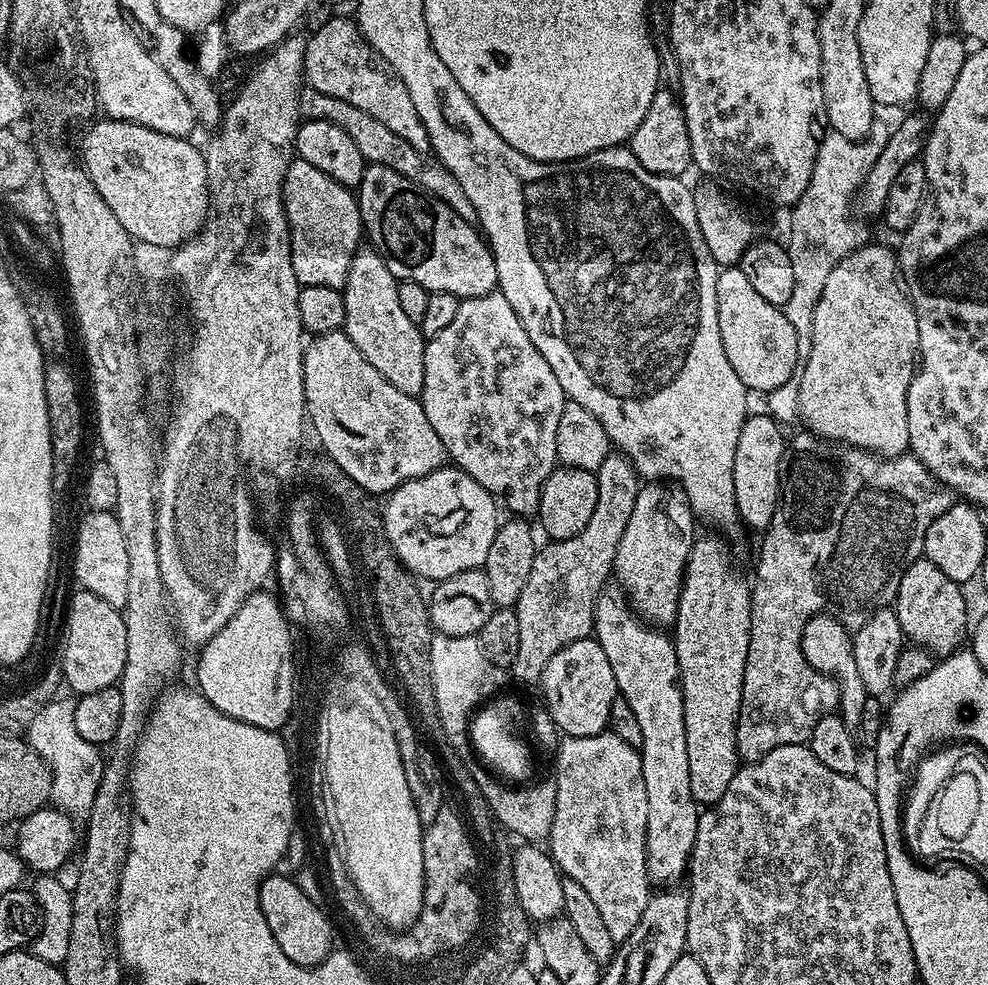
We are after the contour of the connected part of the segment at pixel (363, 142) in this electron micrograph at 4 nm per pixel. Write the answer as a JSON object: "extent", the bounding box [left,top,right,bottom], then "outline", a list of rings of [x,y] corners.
{"extent":[300,86,478,225],"outline":[[[304,86],[300,90],[300,115],[304,120],[334,122],[338,130],[344,131],[354,141],[354,147],[360,151],[362,158],[368,164],[386,166],[386,170],[394,170],[394,174],[402,174],[402,178],[409,180],[425,196],[431,196],[433,200],[448,204],[450,210],[454,210],[454,214],[462,218],[462,222],[478,225],[478,210],[474,210],[470,198],[466,198],[466,190],[462,190],[458,178],[454,178],[454,174],[450,174],[450,170],[446,170],[439,160],[414,150],[410,142],[394,134],[394,130],[378,122],[378,118],[366,114],[366,110],[358,110],[358,106],[350,106],[350,102],[342,102],[342,98],[334,98],[334,94],[322,94],[318,90]]]}

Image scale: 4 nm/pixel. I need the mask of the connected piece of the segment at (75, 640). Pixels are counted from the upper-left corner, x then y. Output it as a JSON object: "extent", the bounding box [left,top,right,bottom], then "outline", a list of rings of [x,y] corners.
{"extent":[58,590,126,697],"outline":[[[76,590],[68,604],[68,621],[64,624],[64,653],[60,656],[58,667],[62,673],[63,683],[77,697],[94,694],[94,690],[106,690],[119,685],[120,675],[126,666],[126,626],[121,609],[102,602],[98,594]]]}

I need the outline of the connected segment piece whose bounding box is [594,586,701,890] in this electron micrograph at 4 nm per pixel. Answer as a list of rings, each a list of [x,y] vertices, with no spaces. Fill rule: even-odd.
[[[605,586],[601,589],[594,606],[594,638],[602,646],[614,670],[619,695],[630,702],[630,710],[634,710],[638,726],[642,729],[642,746],[638,751],[642,758],[642,782],[646,782],[646,866],[649,885],[660,890],[679,885],[676,883],[683,876],[685,879],[701,813],[694,794],[690,792],[690,757],[686,755],[686,722],[682,710],[684,699],[680,689],[678,654],[673,637],[664,632],[667,631],[639,619],[619,587]]]

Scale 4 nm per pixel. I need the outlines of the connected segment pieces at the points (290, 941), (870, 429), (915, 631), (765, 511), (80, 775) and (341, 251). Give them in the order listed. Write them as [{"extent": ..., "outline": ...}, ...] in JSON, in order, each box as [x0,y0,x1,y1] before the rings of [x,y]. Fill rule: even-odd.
[{"extent":[260,874,333,968],"outline":[[[284,874],[267,876],[260,884],[260,909],[266,918],[266,926],[270,926],[270,934],[274,934],[274,942],[282,946],[282,954],[286,954],[286,958],[290,958],[290,962],[298,966],[313,968],[314,965],[321,964],[329,952],[333,951],[332,924],[328,921],[327,914],[292,880],[295,879]]]},{"extent":[798,242,920,456],"outline":[[[869,242],[853,250],[849,256],[842,258],[842,262],[838,262],[838,266],[834,266],[834,270],[830,270],[830,278],[826,278],[826,290],[822,290],[822,298],[814,310],[814,322],[812,323],[812,335],[810,337],[811,344],[812,349],[809,352],[807,349],[806,359],[803,361],[802,371],[798,376],[800,382],[800,389],[798,390],[799,419],[804,420],[803,427],[814,436],[823,436],[825,440],[834,440],[842,444],[852,444],[856,448],[867,448],[869,452],[882,456],[905,455],[909,451],[906,394],[910,390],[910,382],[918,368],[920,343],[918,342],[916,311],[902,283],[900,261],[893,249],[891,252],[884,244]]]},{"extent":[894,558,970,657],"outline":[[[926,558],[915,560],[906,570],[906,574],[902,574],[902,582],[898,586],[898,594],[894,601],[898,626],[902,626],[905,637],[915,647],[924,648],[937,657],[952,655],[961,647],[960,639],[963,636],[965,639],[970,628],[964,591],[961,585],[946,578],[946,574],[942,574],[942,570],[934,566],[934,562]]]},{"extent":[734,414,786,530],"outline":[[[761,414],[749,415],[742,426],[742,434],[738,434],[738,450],[734,450],[734,498],[738,506],[738,515],[745,525],[766,530],[774,518],[776,503],[780,500],[780,463],[786,447],[785,429],[773,416]]]},{"extent":[26,698,105,822],"outline":[[[53,698],[46,706],[36,708],[33,721],[26,731],[29,746],[47,762],[52,775],[51,807],[64,812],[73,822],[87,821],[102,782],[105,757],[100,757],[101,749],[86,742],[74,726],[75,703],[70,699]]]},{"extent":[282,158,362,289],"outline":[[[299,158],[289,163],[282,193],[288,236],[292,239],[292,265],[298,282],[310,288],[343,289],[350,262],[362,244],[357,193],[334,182],[334,178],[326,178],[318,166],[310,166],[310,162]]]}]

